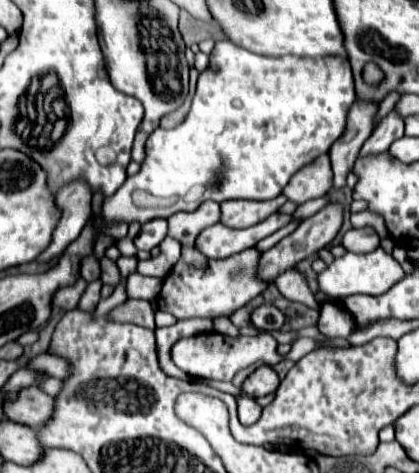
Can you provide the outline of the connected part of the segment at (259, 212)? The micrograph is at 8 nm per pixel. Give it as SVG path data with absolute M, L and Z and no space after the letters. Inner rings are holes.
M279 195L271 201L227 201L221 203L221 223L227 227L243 229L261 223L271 213L279 211L279 207L287 201L285 195Z

